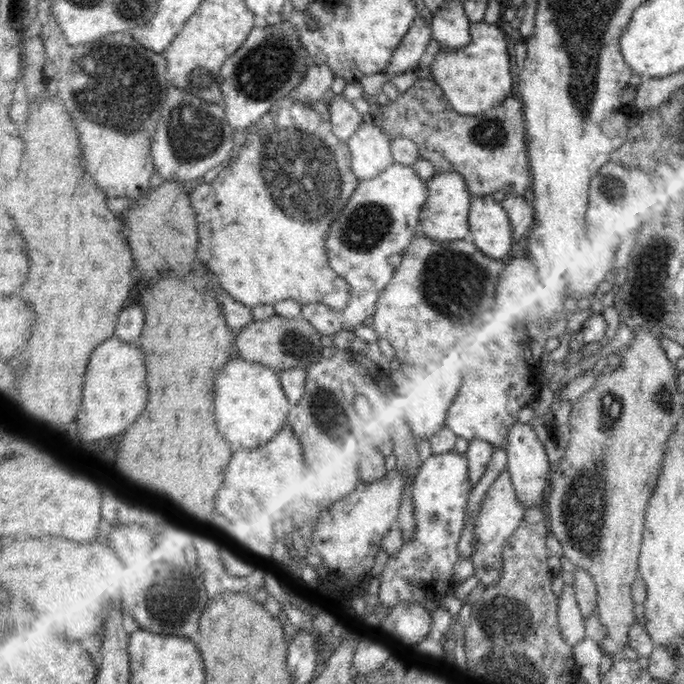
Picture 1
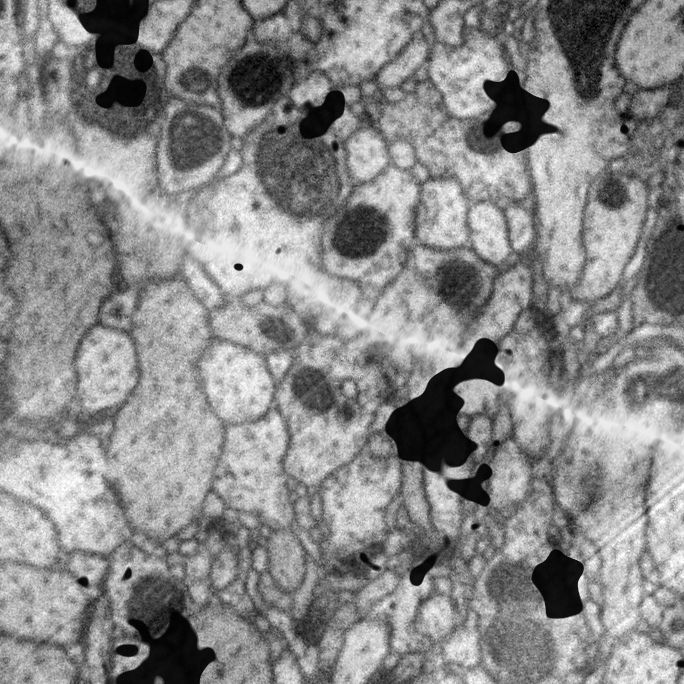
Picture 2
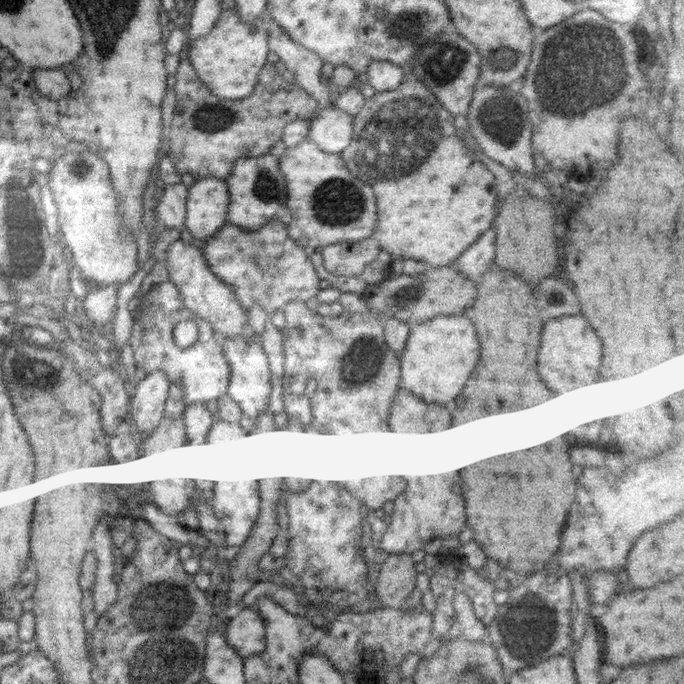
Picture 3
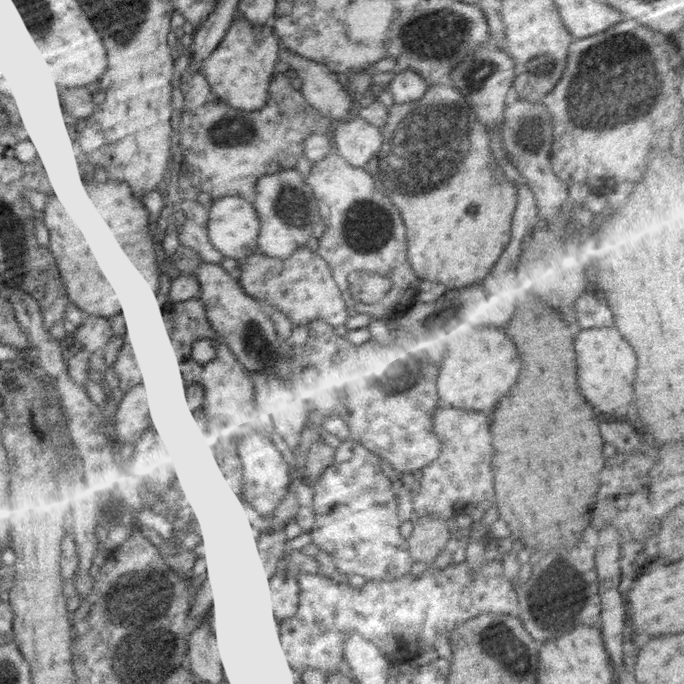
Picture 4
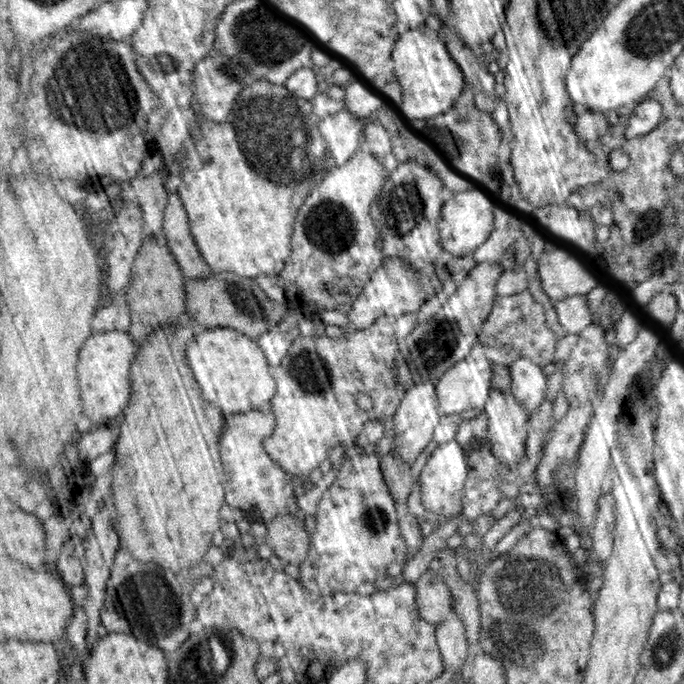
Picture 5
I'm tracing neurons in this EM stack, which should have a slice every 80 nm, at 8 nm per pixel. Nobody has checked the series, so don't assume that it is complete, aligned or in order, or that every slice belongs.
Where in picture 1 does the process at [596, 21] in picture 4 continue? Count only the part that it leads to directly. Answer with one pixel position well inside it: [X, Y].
[174, 9]

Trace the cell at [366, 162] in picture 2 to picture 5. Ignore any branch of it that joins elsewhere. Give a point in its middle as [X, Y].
[343, 133]

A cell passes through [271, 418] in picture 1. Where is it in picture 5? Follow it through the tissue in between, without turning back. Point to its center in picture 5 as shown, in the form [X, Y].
[231, 370]

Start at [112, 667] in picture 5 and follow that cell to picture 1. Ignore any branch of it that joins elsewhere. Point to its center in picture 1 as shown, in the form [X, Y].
[167, 675]

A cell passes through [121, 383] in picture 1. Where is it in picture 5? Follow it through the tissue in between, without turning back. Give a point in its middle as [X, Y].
[103, 383]

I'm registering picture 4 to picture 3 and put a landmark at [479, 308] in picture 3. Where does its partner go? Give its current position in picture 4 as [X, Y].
[508, 324]

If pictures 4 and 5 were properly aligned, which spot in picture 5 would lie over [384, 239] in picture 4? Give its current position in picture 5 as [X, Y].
[321, 237]

